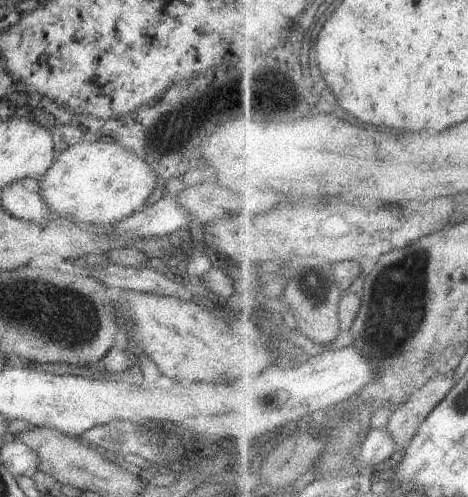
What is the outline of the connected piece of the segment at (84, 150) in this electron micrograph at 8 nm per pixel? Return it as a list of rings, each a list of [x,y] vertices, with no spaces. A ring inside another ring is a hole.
[[[106,142],[76,143],[60,152],[40,182],[43,200],[50,213],[82,224],[114,224],[129,217],[148,200],[156,174],[134,152]]]

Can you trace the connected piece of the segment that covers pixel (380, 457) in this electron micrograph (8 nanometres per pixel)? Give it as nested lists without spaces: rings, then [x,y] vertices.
[[[374,429],[368,434],[361,456],[358,460],[358,468],[364,465],[380,470],[387,460],[394,460],[395,440],[393,434],[387,429]]]

